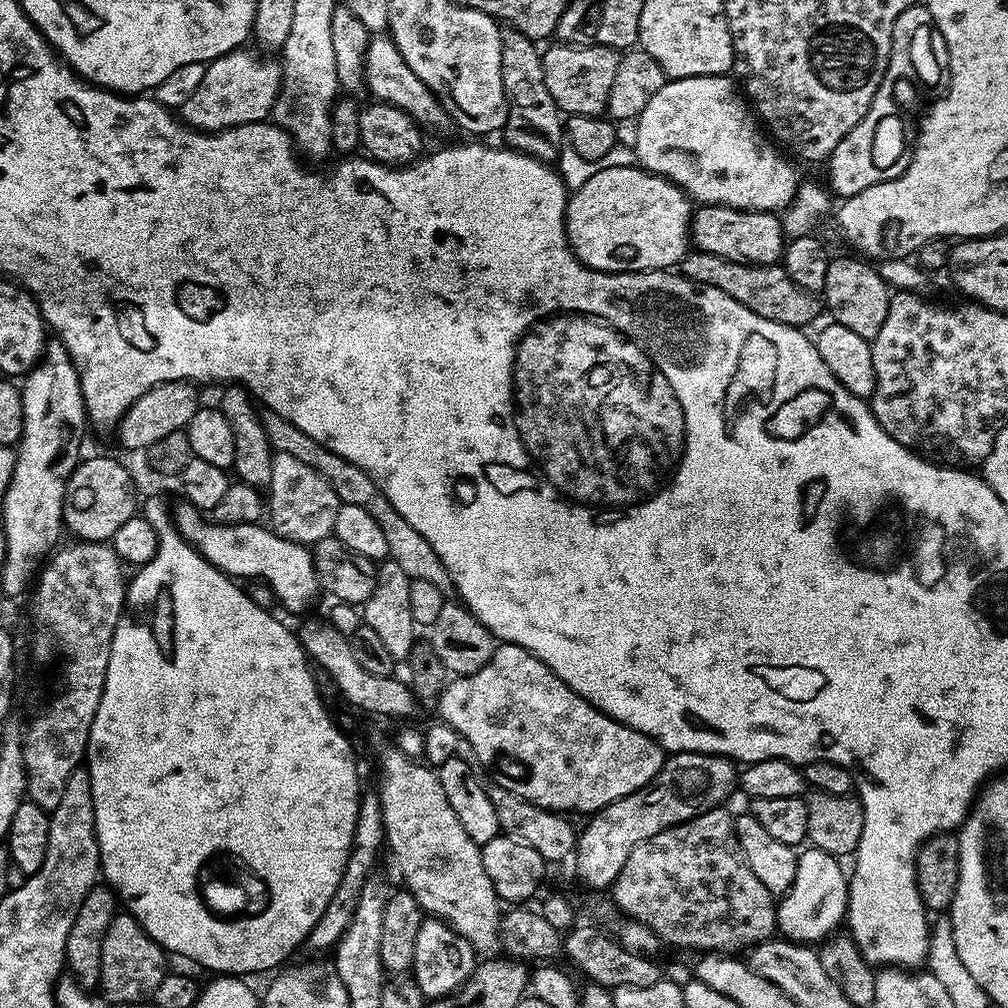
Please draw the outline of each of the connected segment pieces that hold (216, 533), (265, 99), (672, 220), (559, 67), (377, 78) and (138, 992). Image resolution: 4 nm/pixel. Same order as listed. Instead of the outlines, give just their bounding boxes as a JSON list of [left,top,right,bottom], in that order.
[[174,502,321,612],[178,46,281,132],[564,166,693,272],[542,43,621,116],[363,34,449,129],[98,914,166,1004]]

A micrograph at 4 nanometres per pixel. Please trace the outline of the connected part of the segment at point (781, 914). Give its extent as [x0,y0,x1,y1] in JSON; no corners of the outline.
[776,847,848,946]

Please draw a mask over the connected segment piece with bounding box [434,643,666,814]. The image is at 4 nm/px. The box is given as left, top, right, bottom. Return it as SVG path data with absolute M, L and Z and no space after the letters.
M501 643L490 658L490 662L486 662L486 666L482 666L482 670L478 670L469 676L457 676L449 679L448 684L442 690L440 697L434 704L434 709L443 723L451 726L454 731L460 735L461 741L465 745L468 744L481 756L484 760L495 761L500 757L508 757L514 759L521 769L528 771L528 781L522 787L522 795L524 799L529 800L531 804L536 804L540 808L545 808L548 812L559 812L561 814L573 814L572 812L585 812L591 814L599 812L605 808L610 802L614 802L618 798L626 798L626 794L634 794L634 790L645 788L652 781L654 774L658 774L658 770L663 766L666 753L651 736L642 734L638 730L628 728L625 724L619 724L614 718L610 718L606 713L600 712L590 702L586 702L578 694L574 694L574 690L570 690L570 686L566 686L566 682L562 682L562 678L558 678L558 674L554 674L544 665L540 659L534 654L527 652L522 646L517 644Z

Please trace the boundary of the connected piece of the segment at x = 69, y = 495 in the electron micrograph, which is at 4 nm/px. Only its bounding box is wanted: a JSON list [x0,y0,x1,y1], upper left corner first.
[63,456,138,542]

